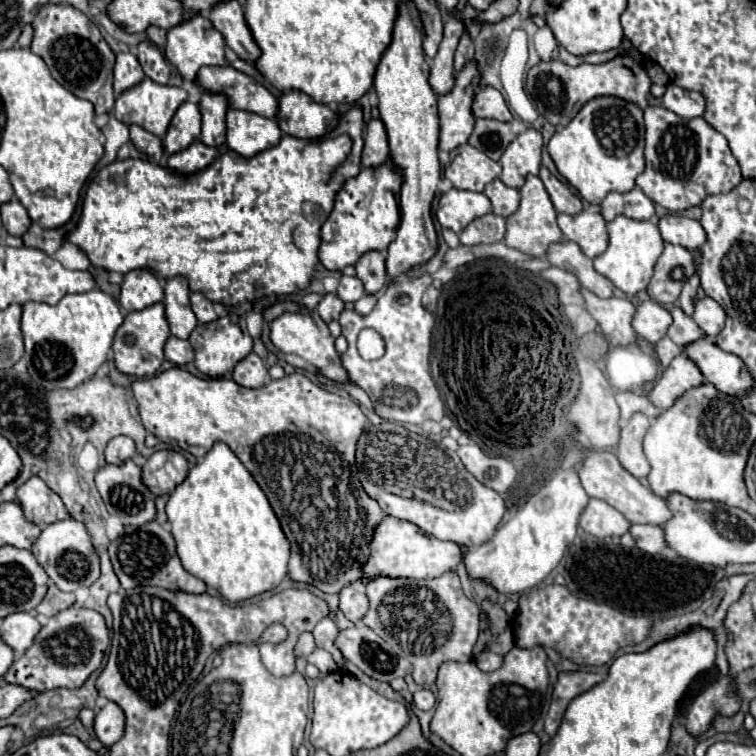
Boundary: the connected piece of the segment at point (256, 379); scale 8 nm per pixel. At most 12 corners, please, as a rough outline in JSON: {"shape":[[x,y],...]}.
{"shape":[[249,355],[233,369],[239,385],[263,387],[267,365],[259,355]]}

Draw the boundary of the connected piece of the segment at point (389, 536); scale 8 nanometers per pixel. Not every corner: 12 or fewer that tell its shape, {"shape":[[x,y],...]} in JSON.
{"shape":[[385,515],[361,565],[375,577],[435,579],[461,547]]}

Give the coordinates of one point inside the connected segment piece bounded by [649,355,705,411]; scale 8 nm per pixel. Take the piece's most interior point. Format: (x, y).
(682, 375)

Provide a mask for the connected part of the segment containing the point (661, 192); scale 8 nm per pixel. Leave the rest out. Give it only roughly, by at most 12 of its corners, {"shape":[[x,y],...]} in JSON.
{"shape":[[645,109],[643,193],[683,211],[743,181],[703,117]]}

